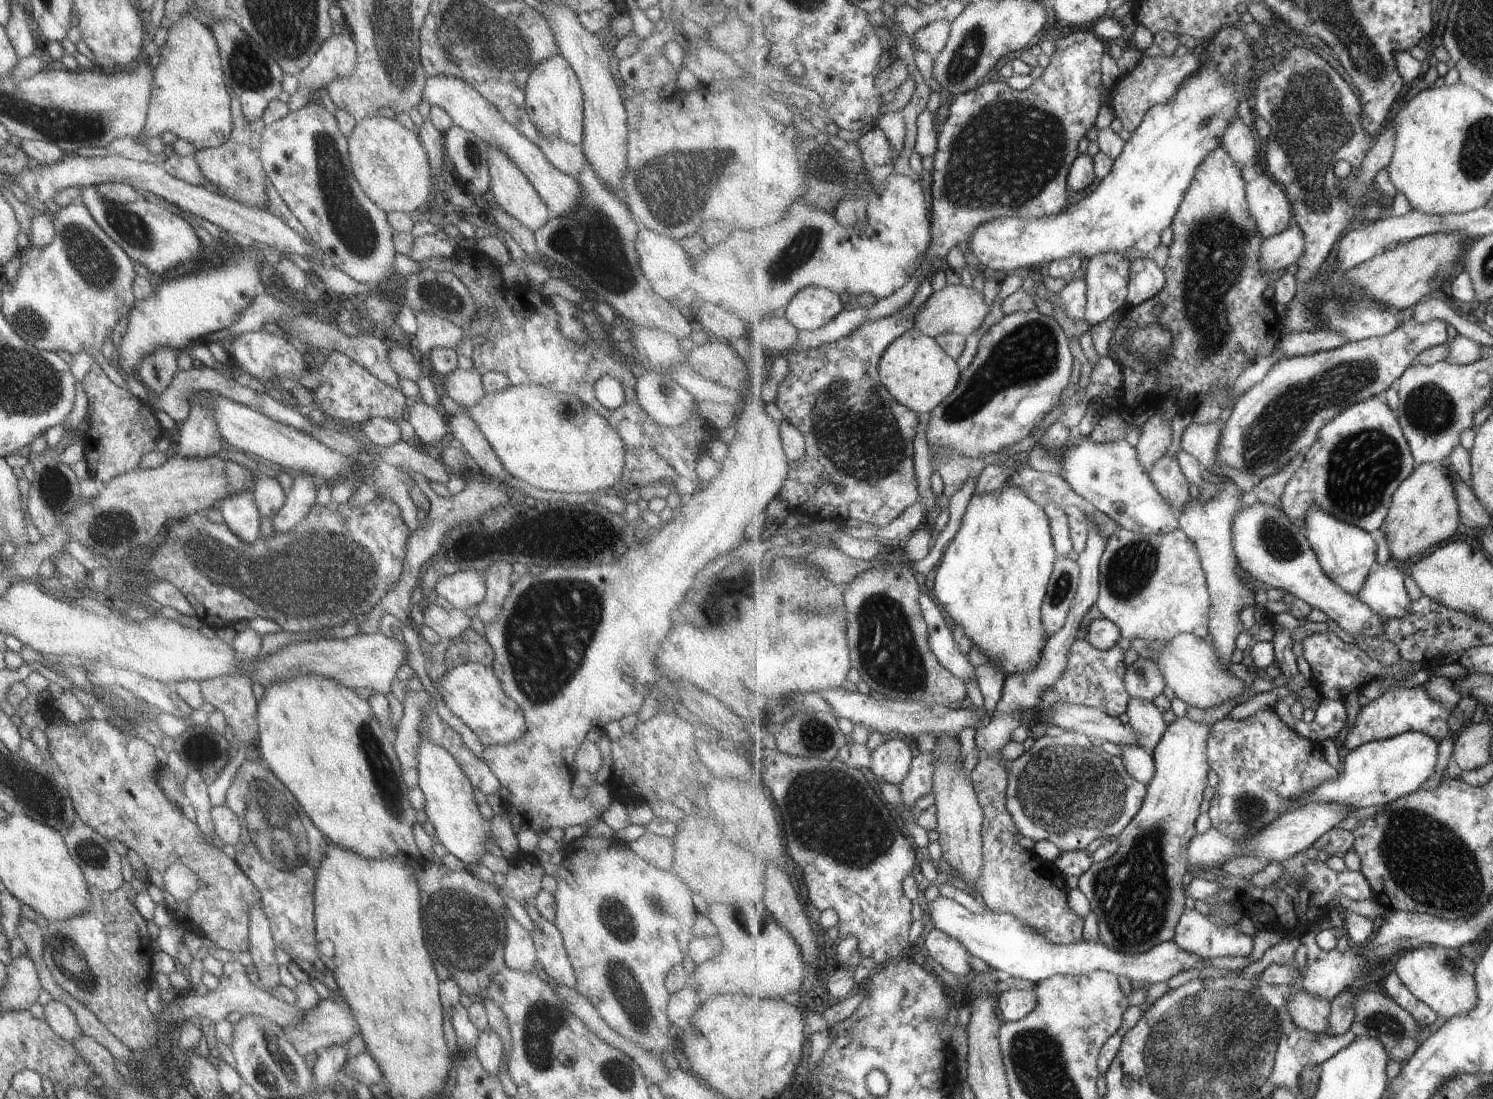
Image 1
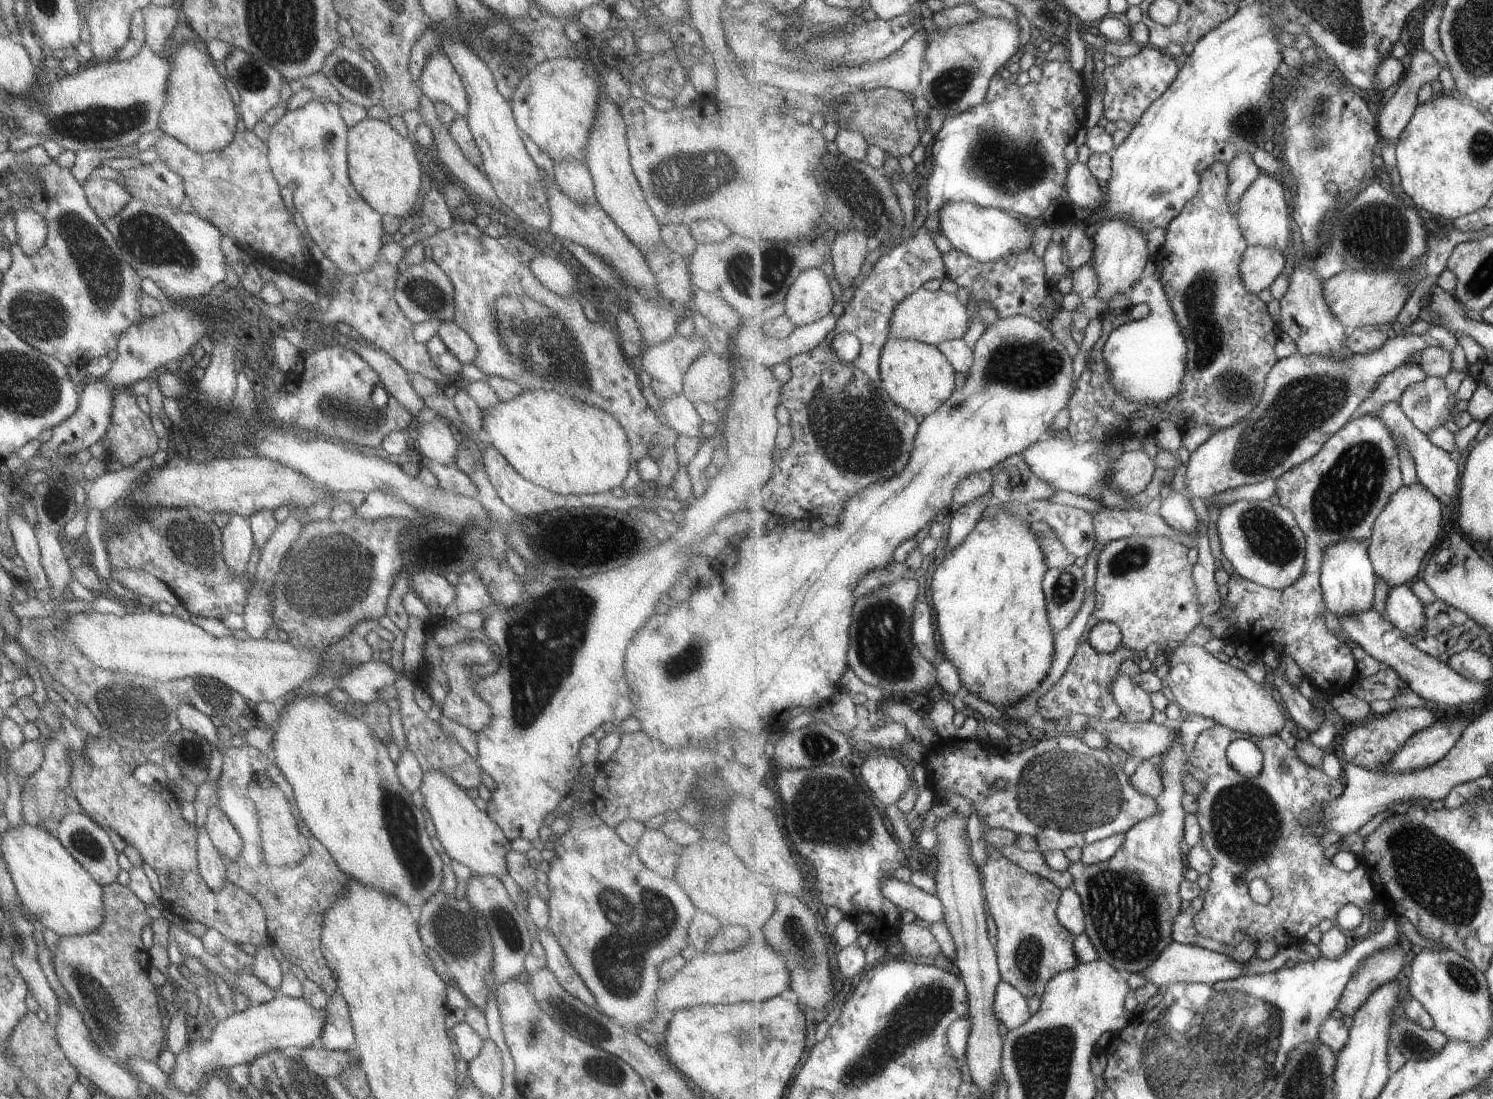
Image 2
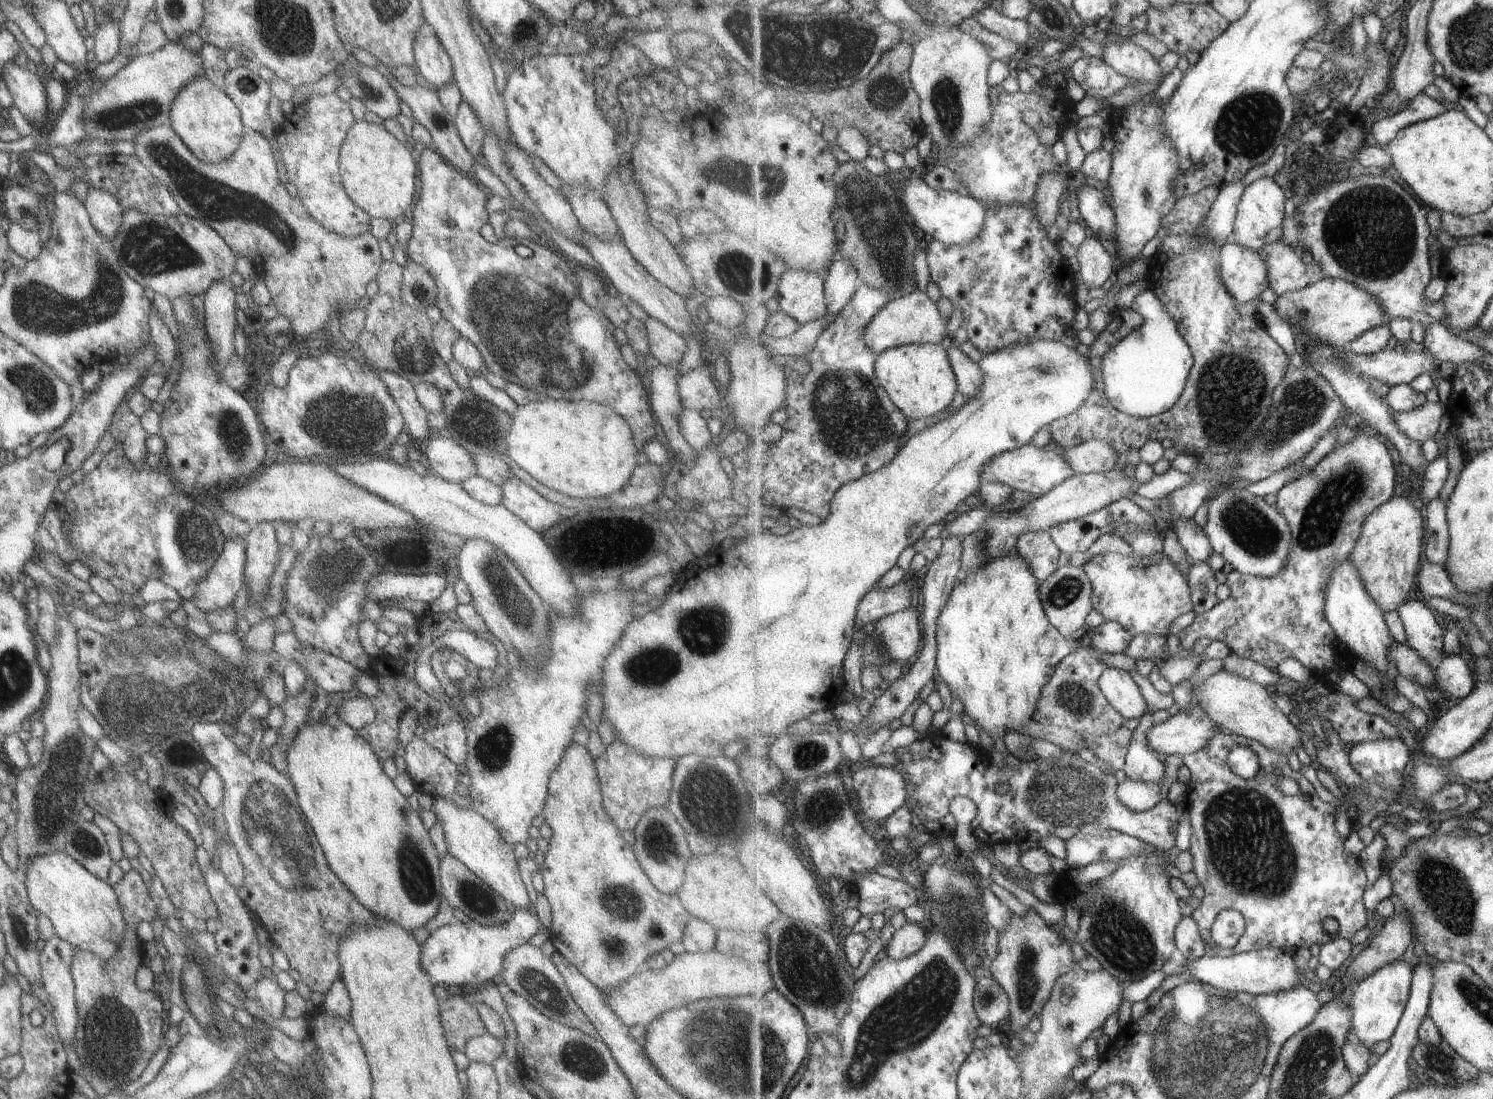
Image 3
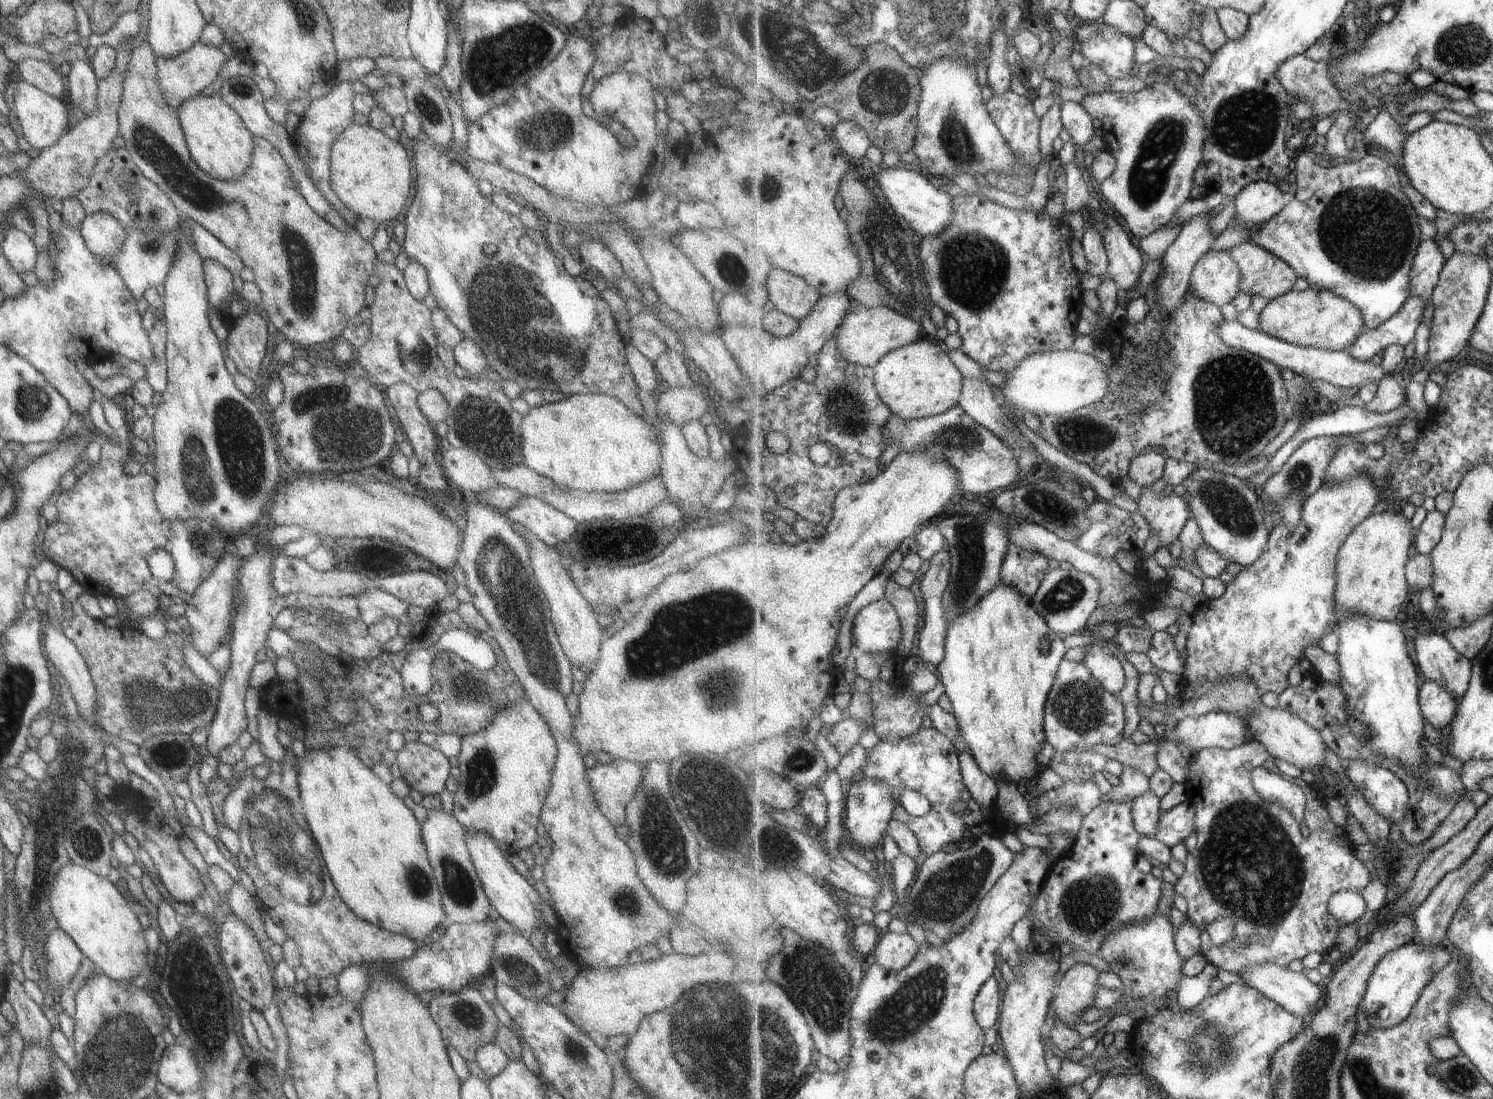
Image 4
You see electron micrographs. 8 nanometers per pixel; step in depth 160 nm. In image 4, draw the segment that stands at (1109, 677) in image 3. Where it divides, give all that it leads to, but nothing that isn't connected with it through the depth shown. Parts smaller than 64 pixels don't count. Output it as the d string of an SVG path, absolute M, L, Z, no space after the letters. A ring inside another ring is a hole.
M1099 644L1086 646L1083 662L1087 664L1089 670L1106 689L1116 695L1123 690L1123 686L1127 682L1123 664L1107 648L1103 648Z

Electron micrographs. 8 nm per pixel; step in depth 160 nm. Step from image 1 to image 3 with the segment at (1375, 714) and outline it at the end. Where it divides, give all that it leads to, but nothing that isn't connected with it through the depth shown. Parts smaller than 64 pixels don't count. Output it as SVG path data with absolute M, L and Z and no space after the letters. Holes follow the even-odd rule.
M1402 739L1367 741L1349 747L1353 768L1367 783L1378 782L1389 789L1399 789L1405 780L1411 752Z

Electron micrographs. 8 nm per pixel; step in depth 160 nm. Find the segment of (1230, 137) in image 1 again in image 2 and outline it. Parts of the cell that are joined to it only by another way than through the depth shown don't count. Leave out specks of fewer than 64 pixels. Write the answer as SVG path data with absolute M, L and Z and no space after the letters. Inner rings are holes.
M1240 153L1229 163L1228 200L1230 201L1231 208L1237 214L1240 212L1239 206L1243 195L1262 172L1263 170L1257 167L1253 156L1249 153Z

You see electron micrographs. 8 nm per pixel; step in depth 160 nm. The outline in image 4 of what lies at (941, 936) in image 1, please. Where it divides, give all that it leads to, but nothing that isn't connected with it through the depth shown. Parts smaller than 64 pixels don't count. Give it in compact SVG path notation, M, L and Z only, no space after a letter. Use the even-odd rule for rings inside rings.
M882 932L873 956L875 963L890 971L901 972L916 959L920 952L920 945L906 934Z

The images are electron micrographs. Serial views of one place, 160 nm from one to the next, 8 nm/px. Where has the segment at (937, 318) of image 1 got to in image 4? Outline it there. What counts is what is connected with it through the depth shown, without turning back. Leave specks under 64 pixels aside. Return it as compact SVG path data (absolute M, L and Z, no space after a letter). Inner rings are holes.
M852 300L833 336L838 339L840 353L847 361L867 368L875 368L877 363L893 349L911 344L925 335L919 321L887 307L867 308Z

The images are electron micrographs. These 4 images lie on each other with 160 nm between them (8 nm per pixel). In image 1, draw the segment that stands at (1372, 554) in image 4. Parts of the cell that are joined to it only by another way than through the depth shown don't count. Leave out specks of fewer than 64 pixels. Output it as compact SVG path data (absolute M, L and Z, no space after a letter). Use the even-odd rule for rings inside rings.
M1449 462L1423 463L1400 484L1393 495L1384 524L1391 561L1399 568L1404 570L1409 562L1427 554L1433 546L1449 540L1459 530L1462 520L1453 486L1455 473Z

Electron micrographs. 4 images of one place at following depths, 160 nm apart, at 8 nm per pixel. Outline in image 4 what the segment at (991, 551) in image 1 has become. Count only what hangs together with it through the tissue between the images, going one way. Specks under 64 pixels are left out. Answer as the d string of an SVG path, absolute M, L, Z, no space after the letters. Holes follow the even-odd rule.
M1003 582L972 609L949 623L946 657L937 670L945 686L945 694L951 699L953 714L958 718L960 734L983 772L996 780L1013 783L1027 795L1031 794L1031 784L1044 769L1039 763L1039 752L1047 743L1044 727L1046 704L1067 649L1063 636L1049 628L1032 602ZM1045 638L1050 642L1051 649L1043 654L1041 642Z

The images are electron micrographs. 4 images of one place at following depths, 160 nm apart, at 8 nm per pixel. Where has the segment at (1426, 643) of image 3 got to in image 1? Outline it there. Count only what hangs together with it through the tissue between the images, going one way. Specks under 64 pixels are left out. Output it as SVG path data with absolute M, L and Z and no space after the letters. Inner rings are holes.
M1392 561L1384 566L1377 566L1376 569L1369 575L1365 583L1364 590L1360 592L1358 597L1366 602L1375 612L1387 619L1402 619L1412 610L1413 599L1405 586L1405 574L1403 569Z

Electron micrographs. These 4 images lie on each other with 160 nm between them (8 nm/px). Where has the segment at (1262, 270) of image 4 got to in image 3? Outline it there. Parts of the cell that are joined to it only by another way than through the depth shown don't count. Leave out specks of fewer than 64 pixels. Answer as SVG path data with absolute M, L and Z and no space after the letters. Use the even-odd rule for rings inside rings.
M1283 241L1268 244L1259 252L1268 266L1269 288L1273 289L1279 296L1289 291L1298 291L1299 289L1307 287L1307 284L1311 282L1311 276L1313 276L1313 274L1322 273L1321 267L1317 263L1311 262L1305 264L1298 250Z

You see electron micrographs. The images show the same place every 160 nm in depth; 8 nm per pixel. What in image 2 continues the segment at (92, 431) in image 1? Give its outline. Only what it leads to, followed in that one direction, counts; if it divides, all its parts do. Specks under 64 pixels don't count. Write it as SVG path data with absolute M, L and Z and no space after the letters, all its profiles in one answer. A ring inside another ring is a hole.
M120 389L113 395L110 423L104 434L109 438L109 454L123 466L129 466L142 456L152 456L157 448L157 437L151 428L150 418L139 410L134 395L129 390Z

